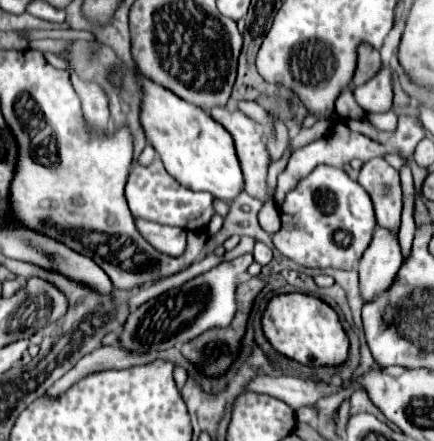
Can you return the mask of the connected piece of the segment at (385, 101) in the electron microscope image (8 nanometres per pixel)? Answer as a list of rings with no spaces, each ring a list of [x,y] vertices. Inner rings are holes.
[[[382,66],[380,72],[370,78],[364,86],[354,88],[356,102],[366,112],[386,112],[392,108],[392,72],[388,66]]]

